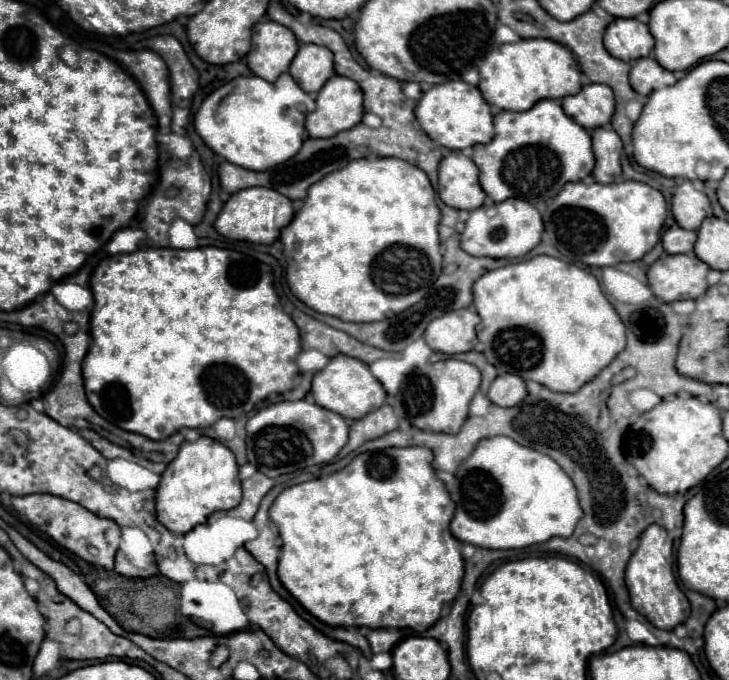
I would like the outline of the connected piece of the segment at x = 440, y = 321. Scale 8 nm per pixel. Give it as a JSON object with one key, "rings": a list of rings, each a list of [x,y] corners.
{"rings":[[[473,308],[453,310],[429,322],[423,338],[427,346],[443,354],[469,352],[477,344],[475,326],[479,324],[479,314]]]}

